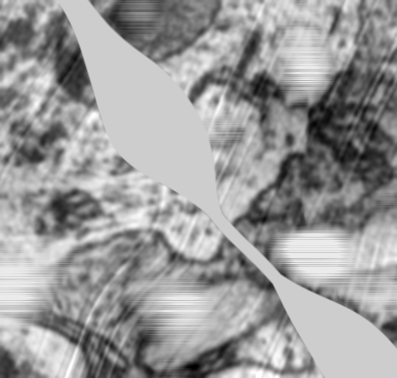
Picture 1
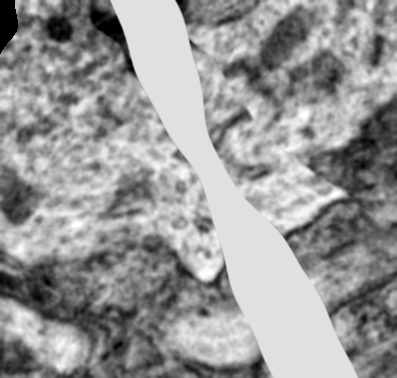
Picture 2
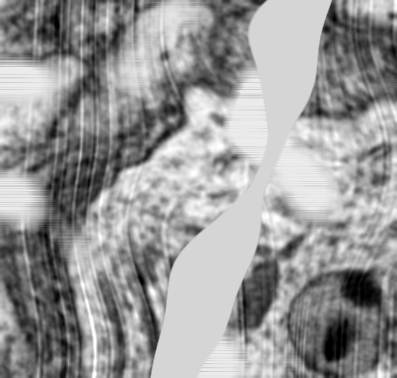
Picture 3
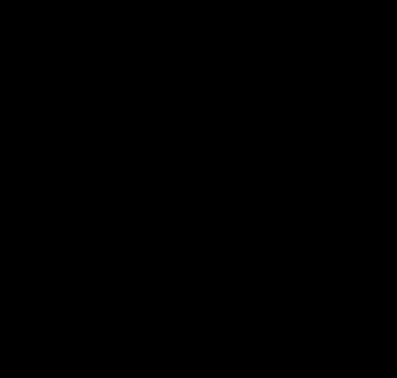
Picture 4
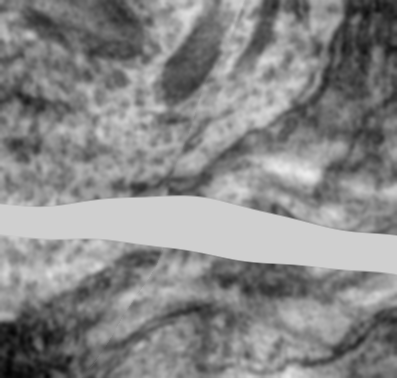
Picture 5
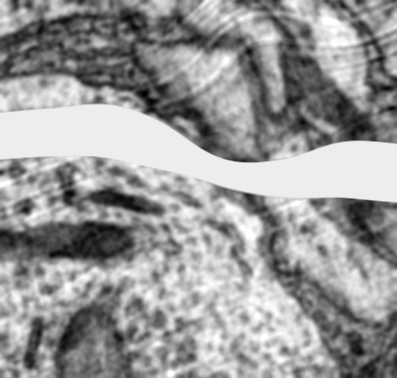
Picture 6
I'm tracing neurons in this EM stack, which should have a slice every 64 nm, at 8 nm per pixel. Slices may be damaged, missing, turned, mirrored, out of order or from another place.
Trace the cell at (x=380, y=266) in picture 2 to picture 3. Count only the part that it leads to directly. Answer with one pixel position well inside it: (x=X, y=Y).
(x=170, y=34)

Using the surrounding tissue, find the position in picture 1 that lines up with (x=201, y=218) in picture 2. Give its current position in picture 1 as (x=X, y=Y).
(x=186, y=206)

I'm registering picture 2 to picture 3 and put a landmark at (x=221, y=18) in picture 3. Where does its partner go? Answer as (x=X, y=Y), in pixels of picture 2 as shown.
(x=134, y=311)

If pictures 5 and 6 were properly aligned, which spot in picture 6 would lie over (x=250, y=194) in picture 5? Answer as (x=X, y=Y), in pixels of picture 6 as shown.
(x=288, y=132)

